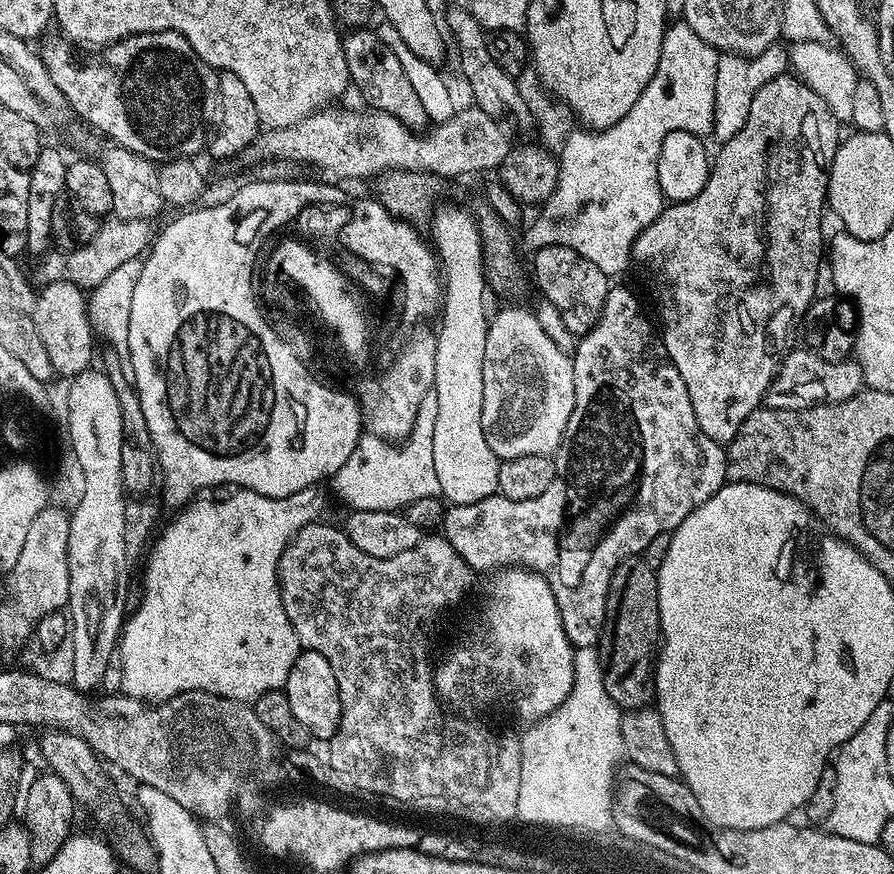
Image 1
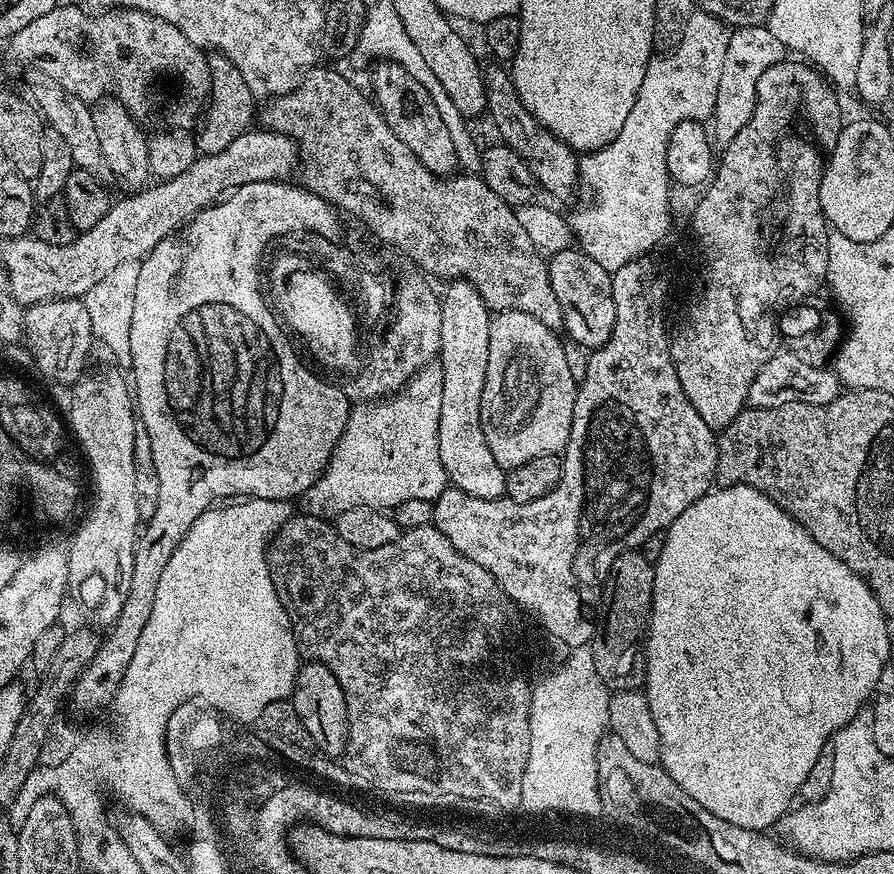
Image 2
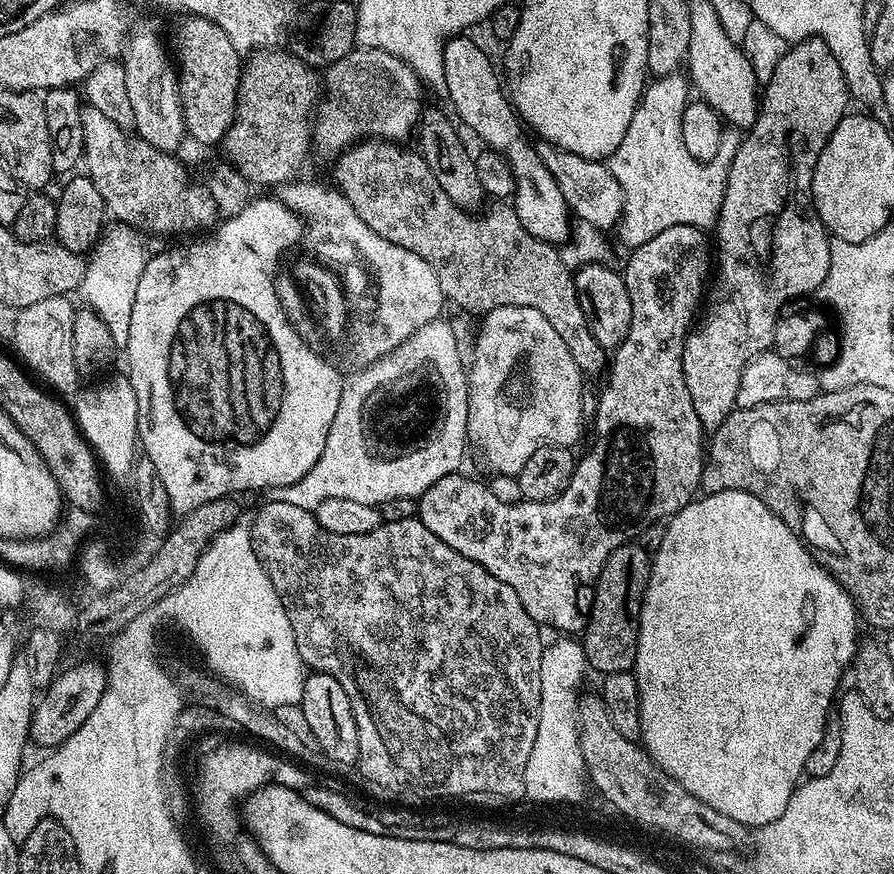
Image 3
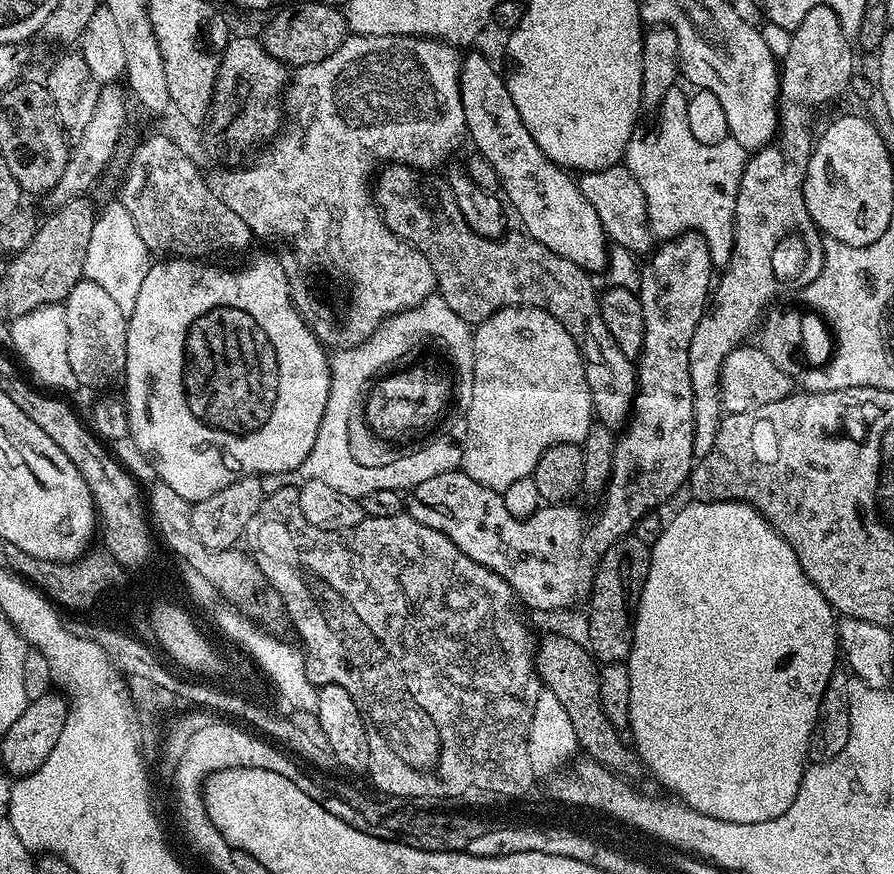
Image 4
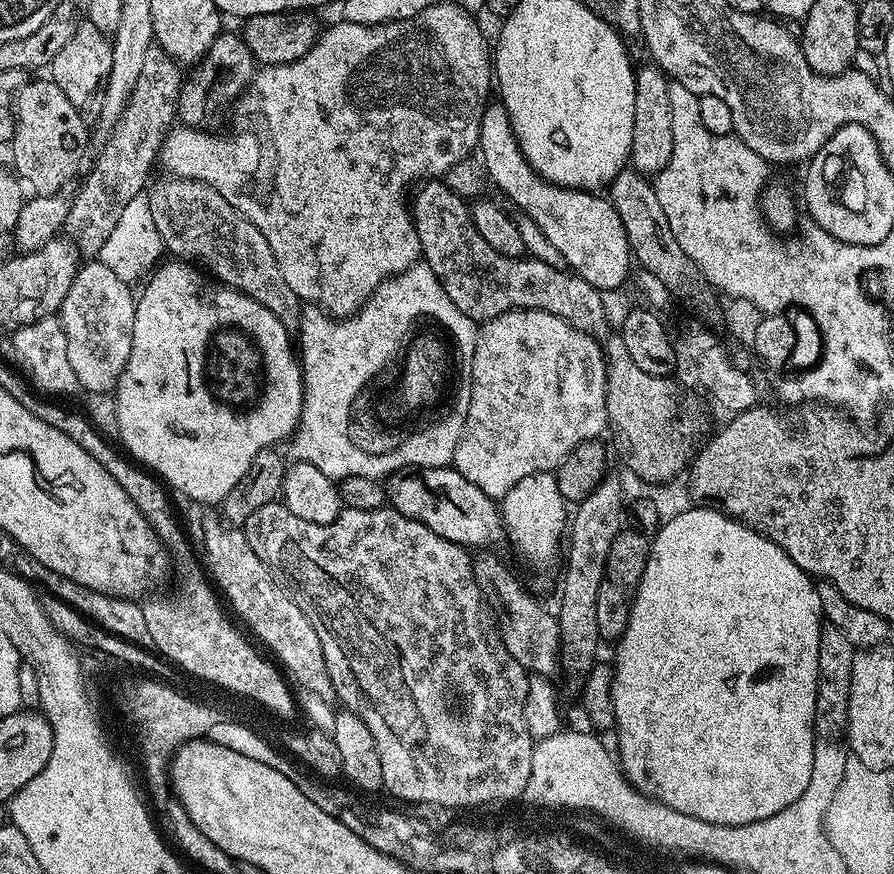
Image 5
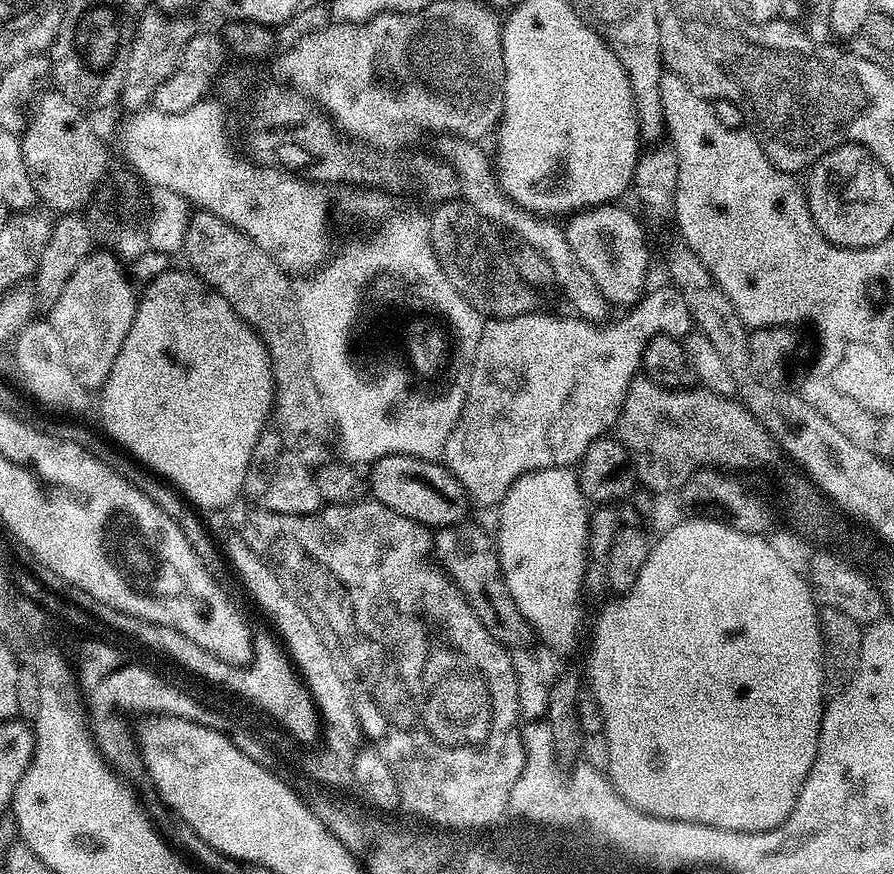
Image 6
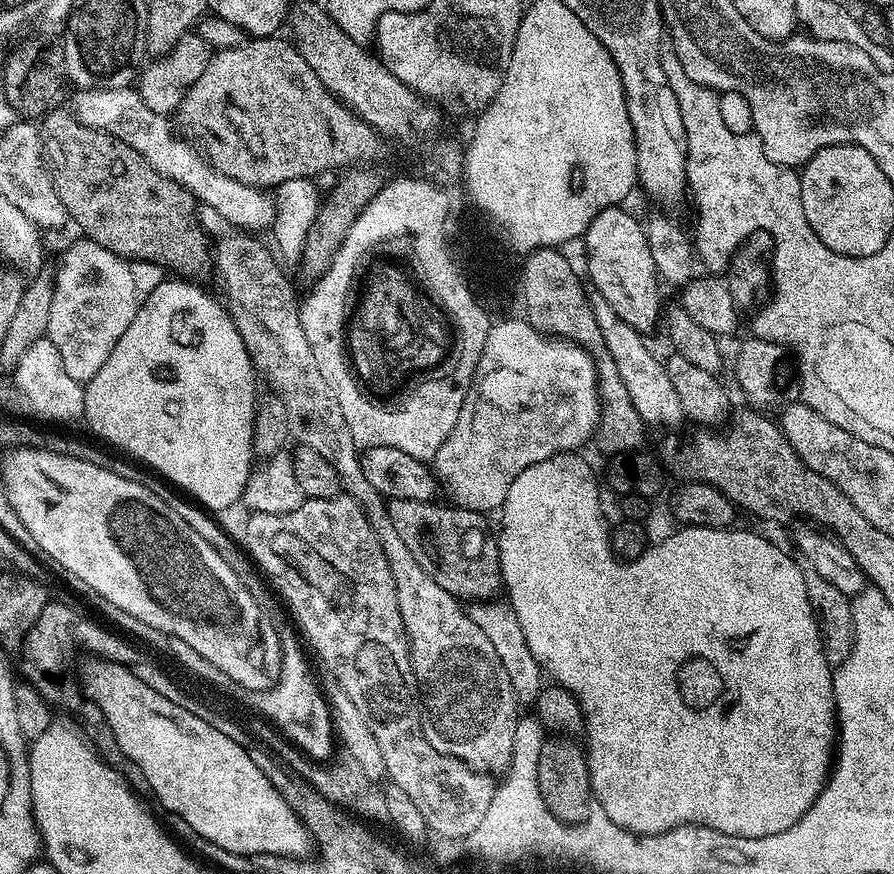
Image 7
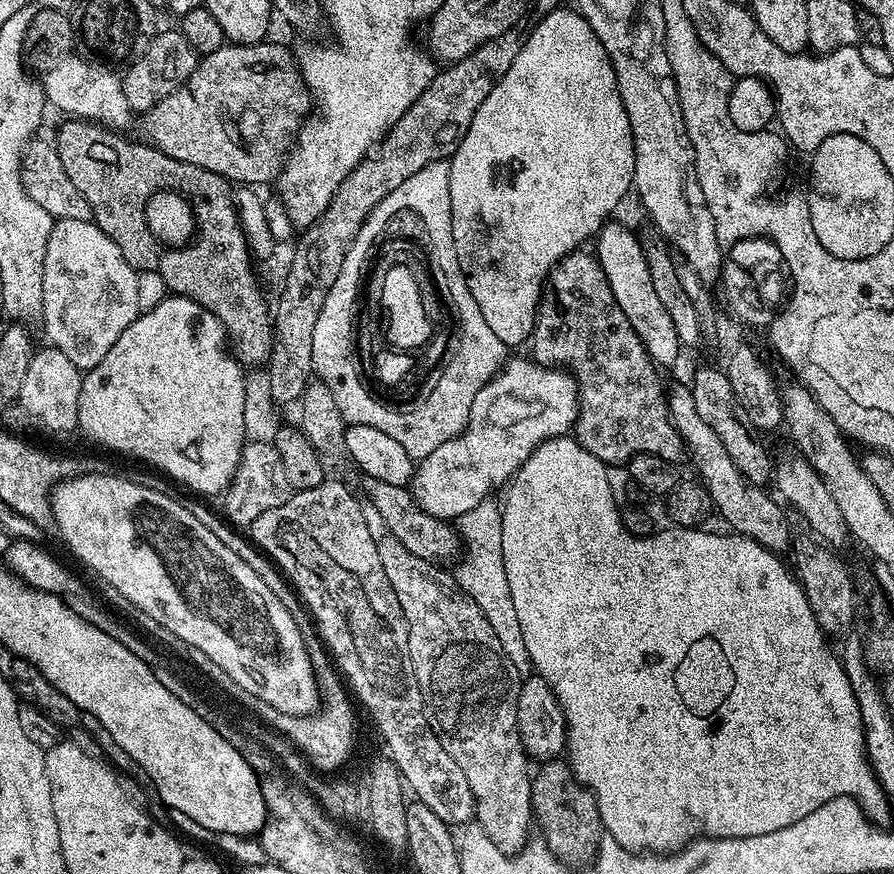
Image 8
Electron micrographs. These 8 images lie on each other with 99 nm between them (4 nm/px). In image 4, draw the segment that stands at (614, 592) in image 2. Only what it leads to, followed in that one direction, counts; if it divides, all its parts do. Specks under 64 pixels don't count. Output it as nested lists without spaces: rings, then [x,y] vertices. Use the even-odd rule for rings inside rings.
[[[635,534],[616,540],[602,554],[600,565],[592,579],[592,590],[588,593],[588,640],[586,647],[601,665],[627,661],[634,638],[636,606],[650,570],[652,550],[649,544],[639,540]]]

